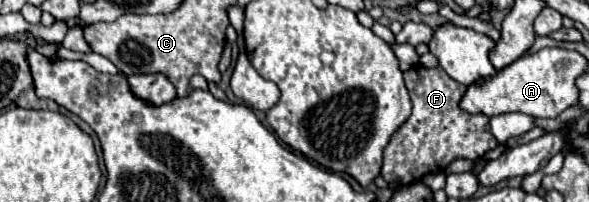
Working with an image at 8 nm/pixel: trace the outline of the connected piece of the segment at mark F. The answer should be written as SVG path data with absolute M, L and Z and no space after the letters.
M411 67L405 71L405 85L413 101L413 111L385 147L381 175L387 183L399 181L401 185L409 185L421 181L427 173L443 171L457 157L477 159L497 145L489 131L487 115L471 115L459 109L459 99L467 85L453 81L441 67Z

